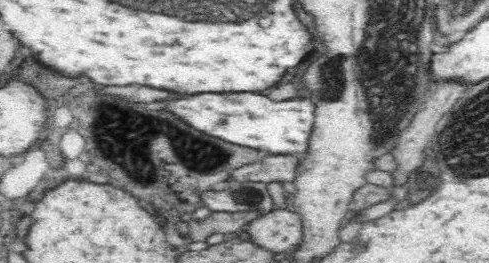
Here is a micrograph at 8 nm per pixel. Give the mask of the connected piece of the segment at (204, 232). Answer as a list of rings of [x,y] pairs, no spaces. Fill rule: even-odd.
[[[257,210],[255,211],[239,211],[234,213],[229,212],[214,212],[205,218],[202,222],[190,220],[188,222],[188,236],[193,238],[193,242],[205,240],[211,234],[227,234],[237,232],[241,226],[247,222],[255,220]],[[201,224],[201,228],[199,225]]]

